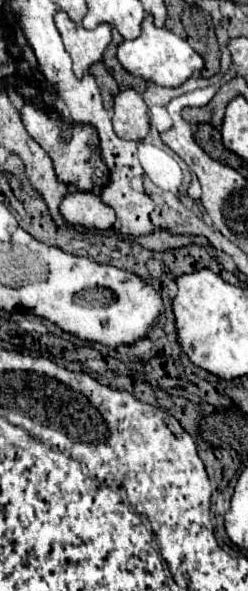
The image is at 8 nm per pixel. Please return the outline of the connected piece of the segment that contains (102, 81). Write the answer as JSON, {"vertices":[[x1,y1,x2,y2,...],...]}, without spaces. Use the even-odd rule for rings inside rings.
{"vertices":[[99,61,99,63,91,65,91,73,93,73,93,77,97,79,97,85,99,85,101,93,103,93,105,109,107,109,107,111,111,111,111,109,113,109,113,99,115,99,115,95,119,93,119,85,117,85,117,81,115,81,115,79,113,79,113,75,105,69,103,61]]}

